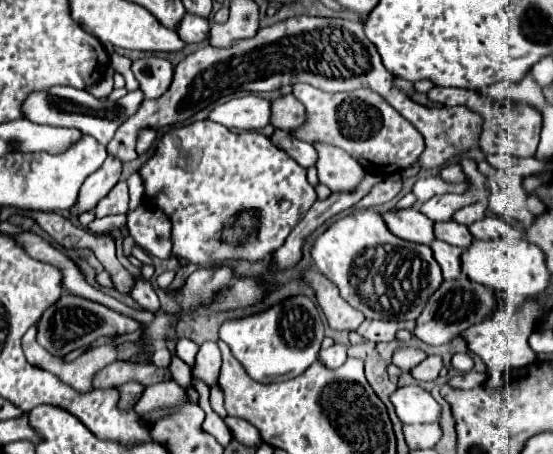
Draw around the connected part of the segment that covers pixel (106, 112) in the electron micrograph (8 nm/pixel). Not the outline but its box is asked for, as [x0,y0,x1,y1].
[21,86,143,146]

